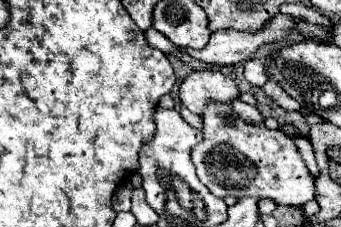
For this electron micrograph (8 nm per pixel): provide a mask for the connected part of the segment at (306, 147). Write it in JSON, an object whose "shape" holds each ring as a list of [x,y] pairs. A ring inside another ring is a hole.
{"shape":[[[305,137],[294,138],[293,140],[304,162],[306,162],[308,169],[312,174],[314,174],[314,176],[316,176],[316,178],[318,178],[320,176],[320,172],[316,164],[315,155],[310,141]]]}

